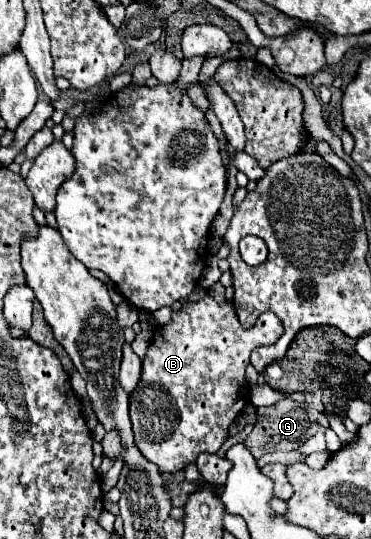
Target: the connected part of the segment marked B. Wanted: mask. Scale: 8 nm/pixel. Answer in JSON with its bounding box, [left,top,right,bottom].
[130,294,280,474]

